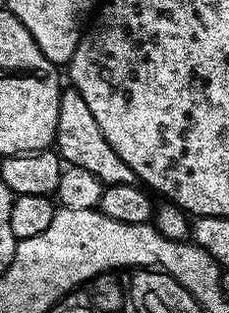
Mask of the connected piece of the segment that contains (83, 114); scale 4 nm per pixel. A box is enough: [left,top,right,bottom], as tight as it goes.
[53,87,139,186]

